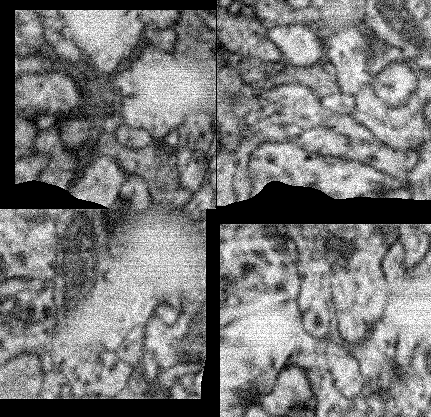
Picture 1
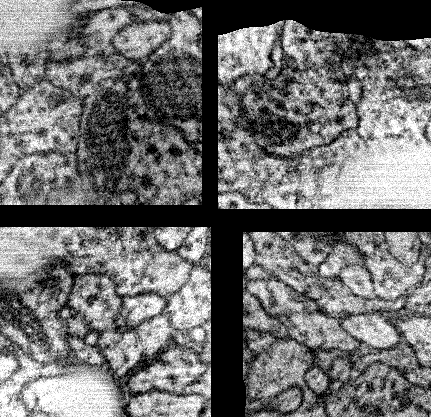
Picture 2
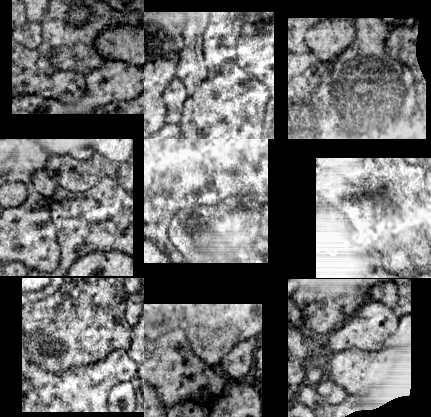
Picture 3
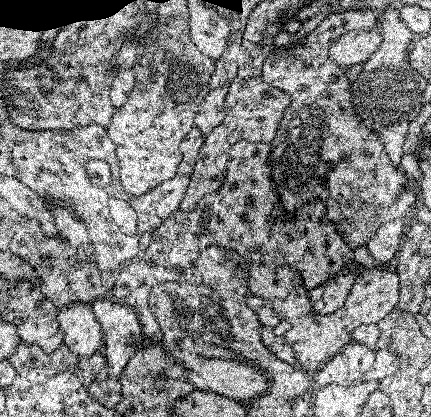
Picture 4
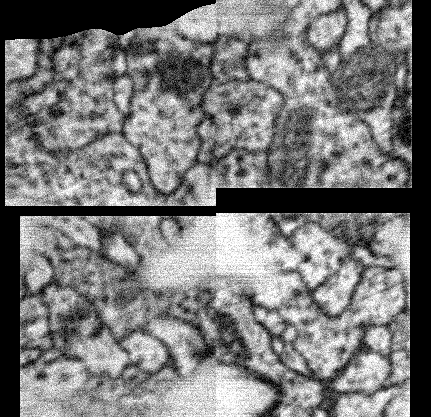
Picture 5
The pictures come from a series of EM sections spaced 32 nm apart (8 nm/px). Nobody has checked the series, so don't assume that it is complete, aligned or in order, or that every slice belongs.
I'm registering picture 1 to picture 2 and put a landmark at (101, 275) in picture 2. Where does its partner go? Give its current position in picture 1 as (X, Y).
(63, 373)

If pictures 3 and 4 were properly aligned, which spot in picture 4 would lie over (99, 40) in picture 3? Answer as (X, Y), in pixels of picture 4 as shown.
(183, 405)

